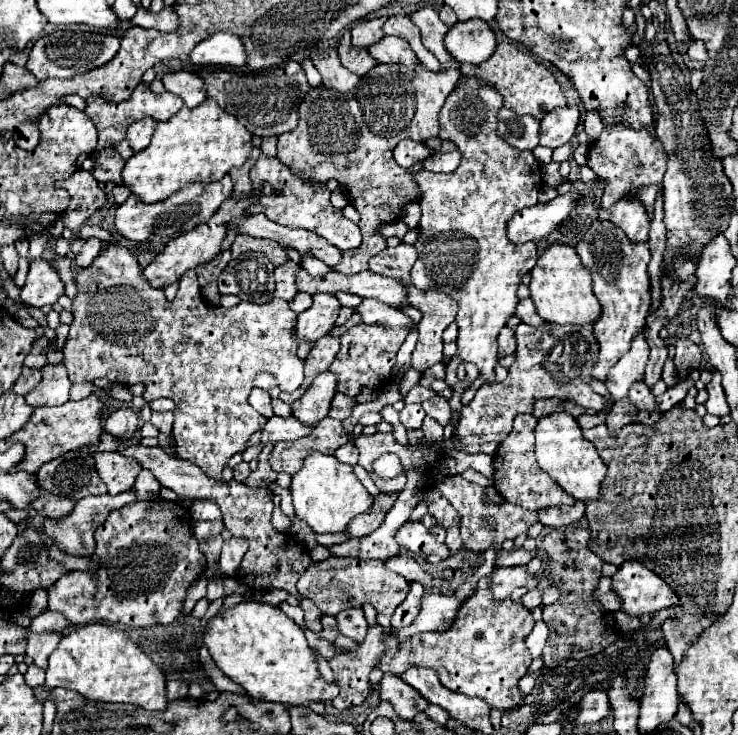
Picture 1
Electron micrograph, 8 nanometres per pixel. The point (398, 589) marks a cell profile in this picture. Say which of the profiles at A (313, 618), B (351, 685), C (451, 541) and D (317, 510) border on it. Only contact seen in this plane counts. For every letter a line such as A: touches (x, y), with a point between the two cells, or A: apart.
A: touches (314, 605)
B: touches (383, 627)
C: apart
D: apart

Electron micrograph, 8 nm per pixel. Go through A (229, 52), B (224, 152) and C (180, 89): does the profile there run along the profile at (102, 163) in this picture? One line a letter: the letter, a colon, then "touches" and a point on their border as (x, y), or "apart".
A: apart
B: touches (121, 173)
C: apart

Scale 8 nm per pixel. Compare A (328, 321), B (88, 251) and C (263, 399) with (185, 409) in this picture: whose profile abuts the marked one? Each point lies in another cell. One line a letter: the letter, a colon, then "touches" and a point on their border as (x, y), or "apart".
A: touches (293, 330)
B: touches (92, 262)
C: touches (253, 407)

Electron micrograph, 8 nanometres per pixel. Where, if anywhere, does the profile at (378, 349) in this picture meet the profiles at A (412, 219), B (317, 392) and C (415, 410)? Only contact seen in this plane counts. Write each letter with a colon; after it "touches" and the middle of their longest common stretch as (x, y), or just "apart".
A: apart
B: touches (336, 378)
C: apart

